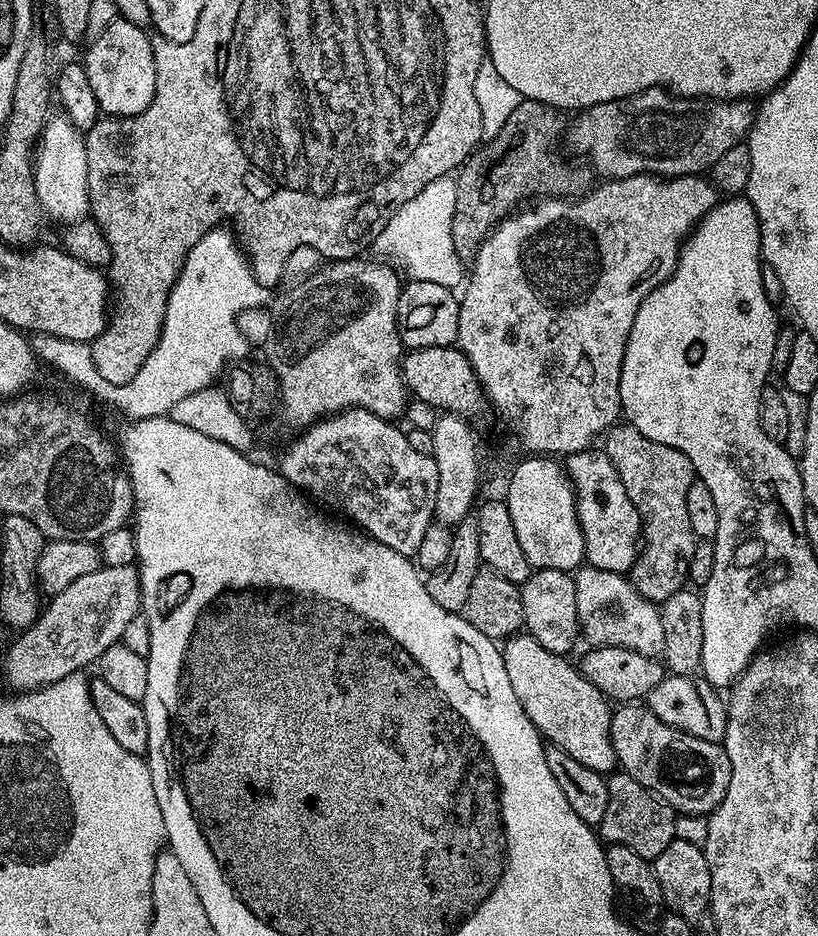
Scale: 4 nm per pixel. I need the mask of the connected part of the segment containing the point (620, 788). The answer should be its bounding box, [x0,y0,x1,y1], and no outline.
[598,774,678,862]

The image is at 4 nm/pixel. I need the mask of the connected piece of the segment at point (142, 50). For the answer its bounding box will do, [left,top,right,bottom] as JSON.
[82,18,156,118]

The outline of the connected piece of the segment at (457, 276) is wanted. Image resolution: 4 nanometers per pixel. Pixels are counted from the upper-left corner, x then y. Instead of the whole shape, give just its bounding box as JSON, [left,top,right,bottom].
[374,175,466,290]

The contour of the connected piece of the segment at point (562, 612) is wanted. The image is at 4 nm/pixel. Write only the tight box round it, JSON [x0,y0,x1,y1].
[520,568,581,656]

